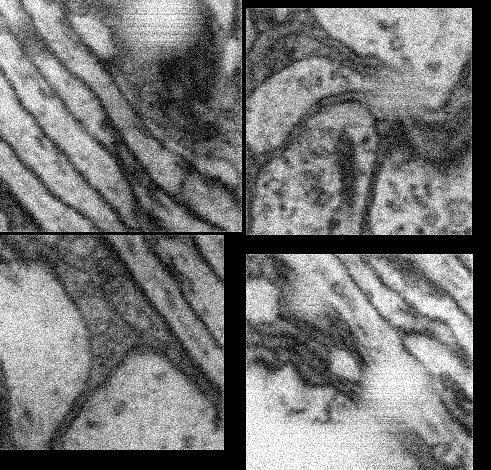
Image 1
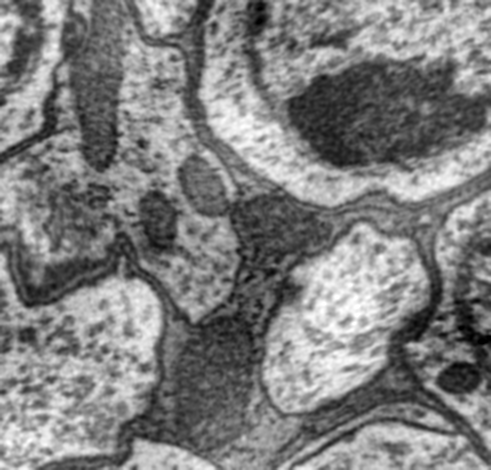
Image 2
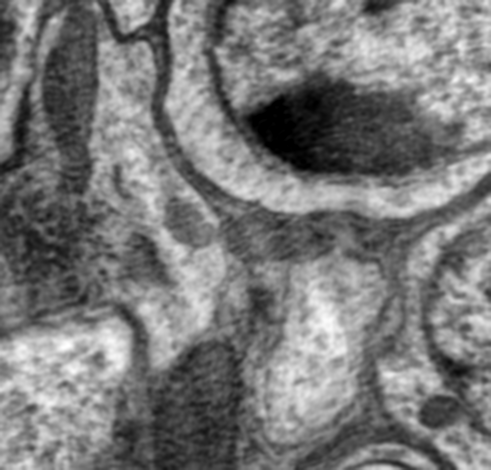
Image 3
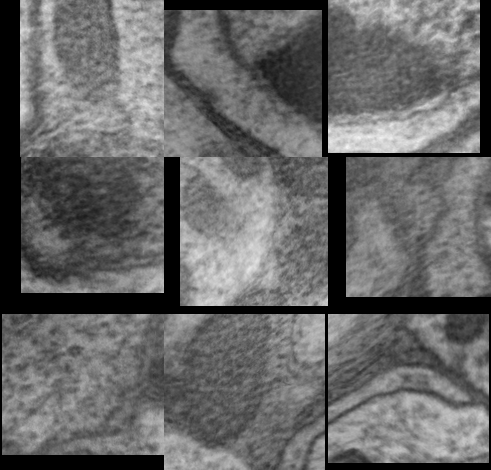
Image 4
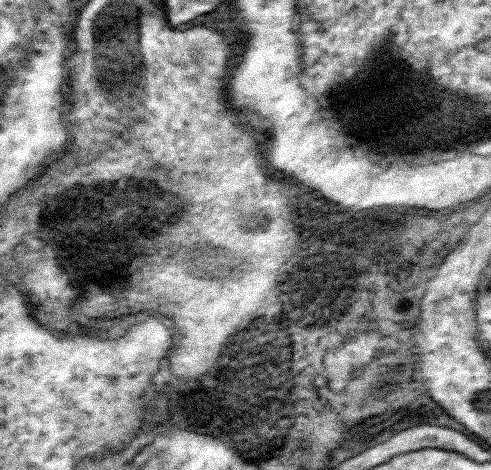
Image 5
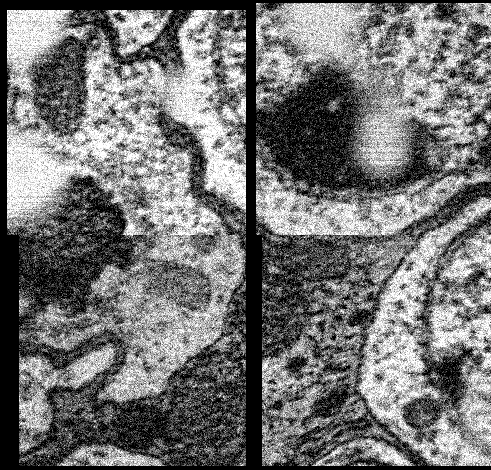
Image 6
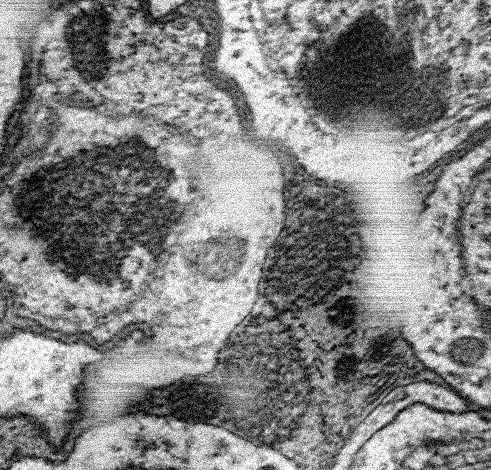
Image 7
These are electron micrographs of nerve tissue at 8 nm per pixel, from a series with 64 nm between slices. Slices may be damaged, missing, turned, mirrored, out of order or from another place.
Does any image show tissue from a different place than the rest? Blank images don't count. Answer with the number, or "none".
1

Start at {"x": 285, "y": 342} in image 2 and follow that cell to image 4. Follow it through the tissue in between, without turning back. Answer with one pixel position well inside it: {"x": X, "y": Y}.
{"x": 375, "y": 265}

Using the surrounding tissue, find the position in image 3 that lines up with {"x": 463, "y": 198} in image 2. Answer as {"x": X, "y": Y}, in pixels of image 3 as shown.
{"x": 447, "y": 219}

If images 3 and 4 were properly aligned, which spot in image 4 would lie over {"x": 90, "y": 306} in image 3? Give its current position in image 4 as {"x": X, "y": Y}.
{"x": 149, "y": 240}

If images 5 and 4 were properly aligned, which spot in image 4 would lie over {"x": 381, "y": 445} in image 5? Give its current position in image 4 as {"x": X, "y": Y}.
{"x": 356, "y": 388}

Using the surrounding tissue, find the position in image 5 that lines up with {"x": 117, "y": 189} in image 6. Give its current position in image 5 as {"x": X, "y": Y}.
{"x": 187, "y": 174}

